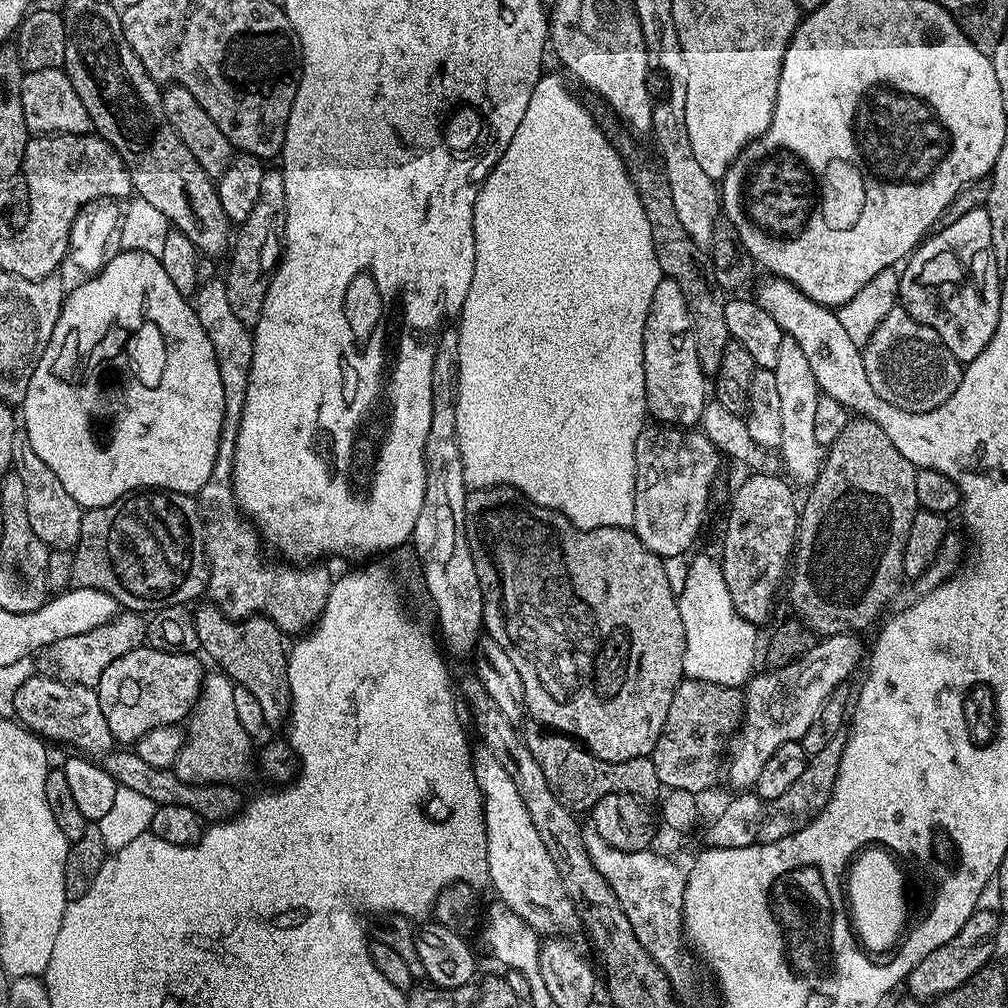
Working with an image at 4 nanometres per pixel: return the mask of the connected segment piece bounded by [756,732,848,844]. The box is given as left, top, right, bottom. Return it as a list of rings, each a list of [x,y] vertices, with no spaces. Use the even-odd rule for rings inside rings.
[[[844,732],[838,733],[835,738],[829,742],[819,754],[810,757],[806,770],[802,770],[801,776],[795,780],[794,786],[790,786],[790,790],[786,790],[786,794],[778,794],[776,800],[769,800],[764,805],[764,821],[758,826],[757,841],[761,844],[773,844],[779,840],[787,838],[787,836],[795,836],[798,830],[802,830],[810,821],[819,814],[826,806],[826,802],[830,802],[830,794],[834,790],[834,782],[838,778],[838,770],[842,766],[842,750],[848,741]]]

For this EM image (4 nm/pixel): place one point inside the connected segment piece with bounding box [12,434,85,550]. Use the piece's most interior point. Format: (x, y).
(54, 516)

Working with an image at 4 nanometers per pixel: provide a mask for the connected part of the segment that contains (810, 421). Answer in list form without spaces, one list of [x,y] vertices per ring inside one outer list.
[[[786,334],[782,338],[782,347],[778,349],[778,362],[772,373],[774,382],[778,382],[778,395],[782,406],[782,442],[778,455],[784,459],[783,471],[797,485],[800,483],[804,484],[803,486],[811,486],[818,478],[822,463],[822,447],[814,438],[814,413],[822,393],[810,370],[806,354],[802,354],[802,346],[798,346],[792,336]]]

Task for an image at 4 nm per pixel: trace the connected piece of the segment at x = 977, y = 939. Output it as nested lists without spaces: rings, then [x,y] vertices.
[[[983,910],[973,912],[966,926],[962,926],[962,930],[958,930],[958,934],[950,938],[950,942],[938,946],[938,950],[930,950],[930,954],[926,954],[926,958],[922,958],[922,962],[918,962],[918,966],[912,968],[906,981],[907,995],[925,1002],[935,1000],[938,996],[945,996],[947,992],[956,991],[972,977],[977,976],[991,961],[988,959],[996,948],[997,913],[993,912]]]

